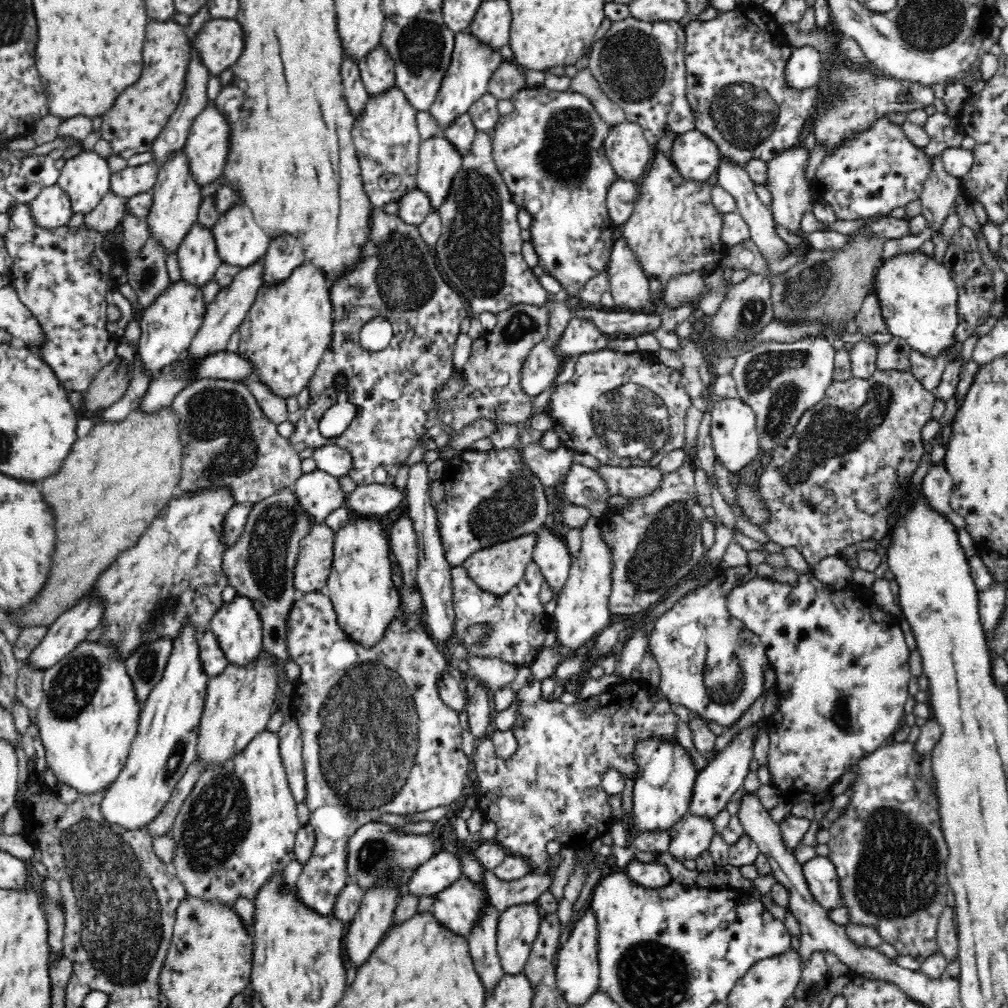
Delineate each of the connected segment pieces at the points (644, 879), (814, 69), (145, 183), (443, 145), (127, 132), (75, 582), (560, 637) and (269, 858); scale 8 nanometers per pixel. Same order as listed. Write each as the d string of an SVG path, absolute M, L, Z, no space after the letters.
M662 853L638 854L630 859L625 869L630 879L638 881L644 887L659 887L672 880L666 864L662 862Z
M814 46L793 48L788 61L787 80L793 88L804 90L804 88L810 88L819 83L824 60L818 48Z
M154 160L140 166L128 166L112 173L110 188L124 200L141 192L150 192L157 181L158 170Z
M444 134L421 143L416 184L430 195L432 211L438 212L462 161L460 150Z
M174 20L148 22L144 70L140 80L120 92L120 96L113 100L111 107L101 116L103 140L111 144L112 153L129 159L135 154L150 152L154 142L161 139L163 128L180 100L189 58L190 44L182 24Z
M172 404L162 405L155 411L144 411L140 407L131 410L123 419L120 420L106 420L102 419L98 423L94 423L92 430L88 436L77 438L68 453L61 462L60 468L57 468L55 473L42 479L40 483L41 492L44 493L45 498L50 500L51 506L54 508L56 514L56 526L58 526L58 552L56 552L56 576L52 576L52 588L48 588L48 592L44 592L44 600L38 600L38 604L30 604L26 608L22 608L22 613L10 615L13 623L18 627L26 628L26 626L40 626L46 624L51 626L66 610L72 608L78 599L90 590L98 576L106 570L112 563L116 561L118 555L124 550L131 548L138 543L139 538L144 534L144 531L150 527L150 524L158 517L162 508L165 508L168 502L175 498L178 492L179 483L182 478L182 460L184 460L184 441L180 437L180 413L172 407Z
M594 516L582 527L580 551L572 557L569 575L558 594L554 619L557 623L556 636L560 646L578 650L590 638L598 635L610 624L610 594L612 594L612 570L615 567L615 556L609 542L604 539L603 528Z
M267 729L257 732L243 749L229 756L224 764L208 764L185 798L172 826L176 856L170 870L180 879L187 893L204 899L220 899L232 906L240 896L253 900L260 885L274 871L286 868L286 864L294 858L299 816L279 742L276 732Z

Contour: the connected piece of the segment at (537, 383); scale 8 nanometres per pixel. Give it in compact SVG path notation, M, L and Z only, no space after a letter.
M540 341L531 348L523 364L522 389L530 396L538 396L545 389L550 389L559 375L561 365L549 341Z

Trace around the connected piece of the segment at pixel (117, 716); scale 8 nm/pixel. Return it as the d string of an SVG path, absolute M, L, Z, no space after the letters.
M84 639L44 671L43 691L36 723L45 748L47 767L58 781L74 787L79 793L96 792L112 784L126 765L142 710L134 681L126 668L126 658L122 657L114 643Z

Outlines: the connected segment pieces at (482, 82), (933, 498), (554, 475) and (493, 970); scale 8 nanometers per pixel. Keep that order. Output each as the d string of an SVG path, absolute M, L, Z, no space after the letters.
M470 28L455 34L451 64L445 73L436 100L429 109L430 113L438 119L442 130L446 129L459 114L468 111L470 105L488 91L492 76L505 62L506 59L502 58L498 48L481 42Z
M943 461L933 465L923 480L922 494L930 507L934 508L936 513L940 513L950 525L953 525L957 531L964 529L964 520L950 507L950 492L952 492L952 478L945 471Z
M523 431L519 433L518 444L522 450L522 459L536 473L542 485L558 488L560 484L564 484L567 472L570 472L572 464L575 463L575 451L564 446L556 450L544 450Z
M490 904L482 920L472 928L472 932L467 936L469 950L474 958L476 972L484 984L486 997L491 996L497 984L506 975L500 955L497 949L497 926L500 912L495 910L494 905Z

